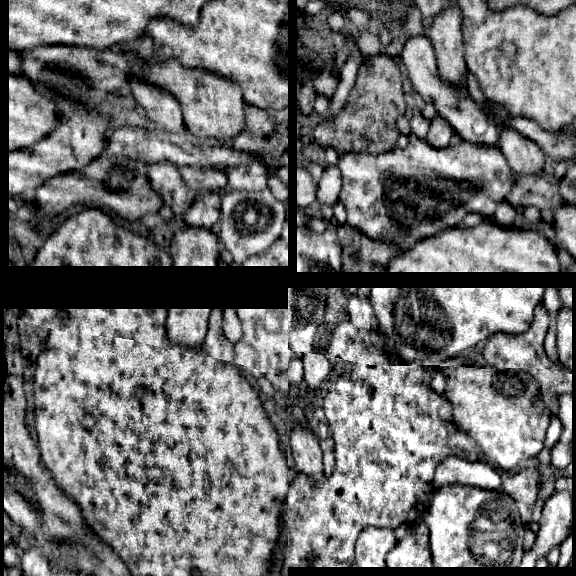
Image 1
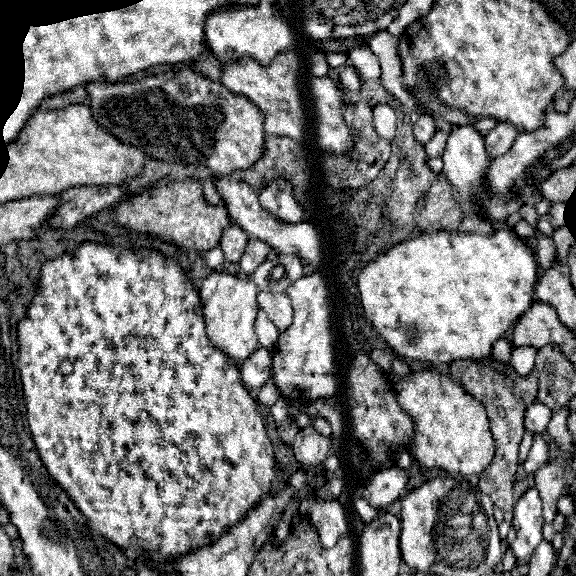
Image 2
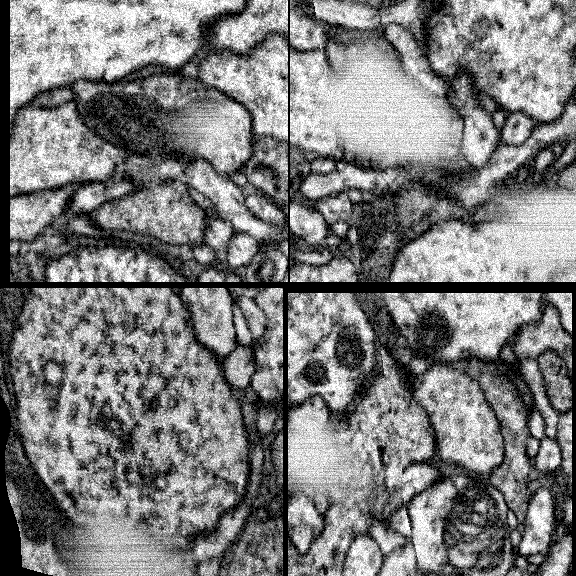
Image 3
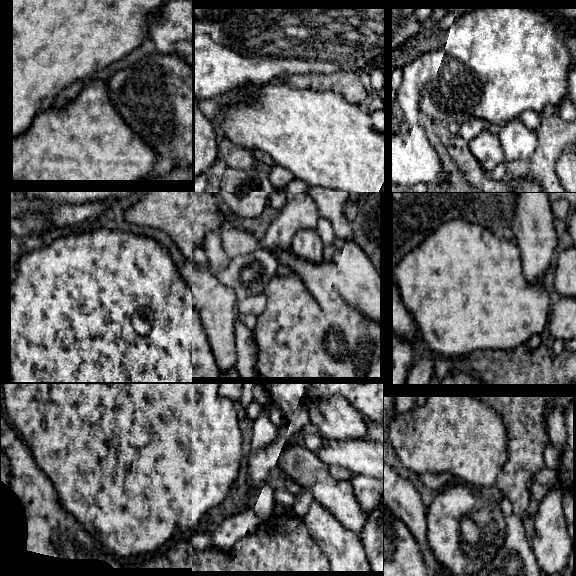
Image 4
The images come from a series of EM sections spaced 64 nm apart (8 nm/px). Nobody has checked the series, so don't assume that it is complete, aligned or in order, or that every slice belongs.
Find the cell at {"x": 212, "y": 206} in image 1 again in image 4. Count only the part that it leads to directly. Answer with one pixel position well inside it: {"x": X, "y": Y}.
{"x": 237, "y": 243}

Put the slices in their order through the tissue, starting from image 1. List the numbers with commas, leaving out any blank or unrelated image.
1, 3, 2, 4

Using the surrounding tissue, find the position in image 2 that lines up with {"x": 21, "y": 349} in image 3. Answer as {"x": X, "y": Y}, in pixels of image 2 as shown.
{"x": 33, "y": 346}

